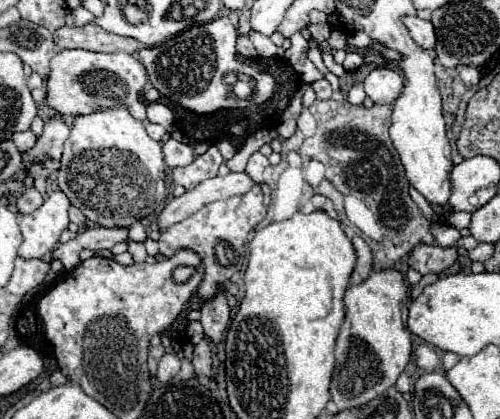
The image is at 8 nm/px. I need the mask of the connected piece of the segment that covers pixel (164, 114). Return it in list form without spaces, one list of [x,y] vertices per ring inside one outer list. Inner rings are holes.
[[[152,102],[148,104],[148,121],[164,125],[168,129],[168,133],[174,131],[174,115],[163,103]]]

